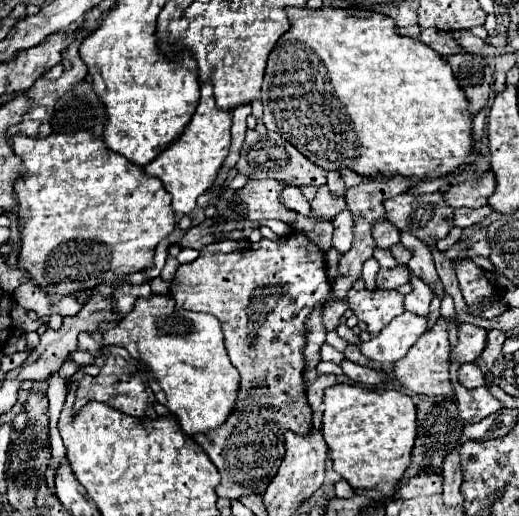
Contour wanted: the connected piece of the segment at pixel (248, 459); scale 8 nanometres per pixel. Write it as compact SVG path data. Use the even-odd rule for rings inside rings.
M293 230L287 242L273 242L261 238L259 250L237 250L237 252L201 252L191 264L179 266L173 282L171 296L179 308L193 312L209 312L221 322L225 336L225 348L233 366L241 374L239 402L235 414L227 418L219 430L211 434L195 434L195 442L207 452L211 462L221 474L221 484L217 486L217 496L221 498L241 498L247 494L263 494L269 478L275 476L279 462L283 458L283 432L293 430L297 434L311 428L311 408L305 398L305 356L303 348L307 344L305 322L309 314L325 306L331 296L331 284L325 272L325 252L301 230Z

